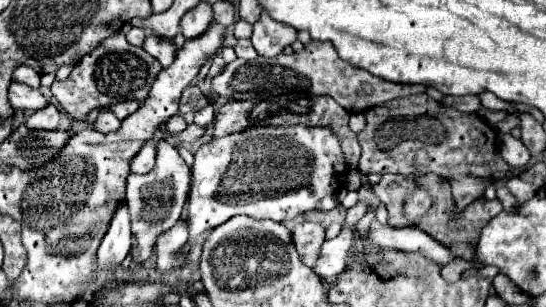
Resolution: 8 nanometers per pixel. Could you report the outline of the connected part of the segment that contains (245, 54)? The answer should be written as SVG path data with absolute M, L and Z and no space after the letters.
M239 39L237 41L237 45L235 45L235 53L237 53L237 57L241 57L241 59L257 59L259 55L253 51L253 45L249 43L249 39Z

